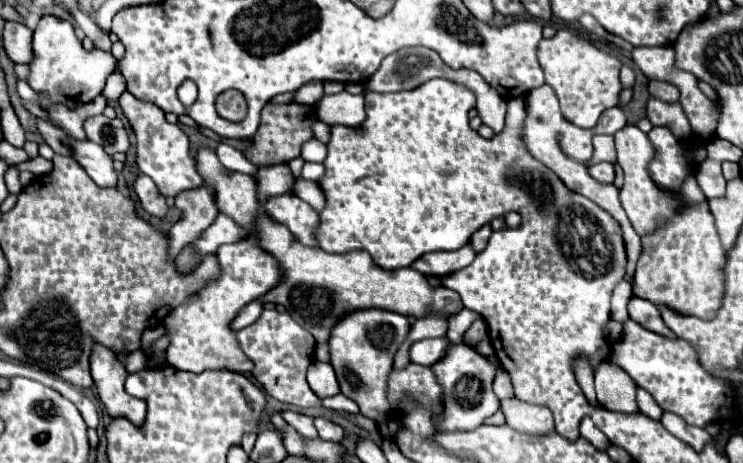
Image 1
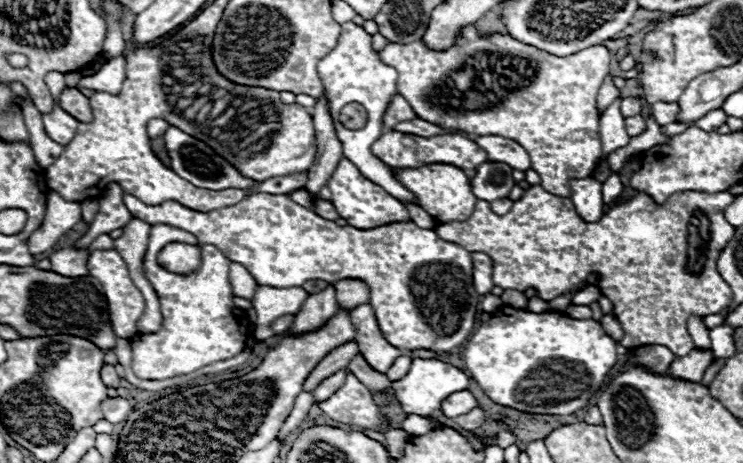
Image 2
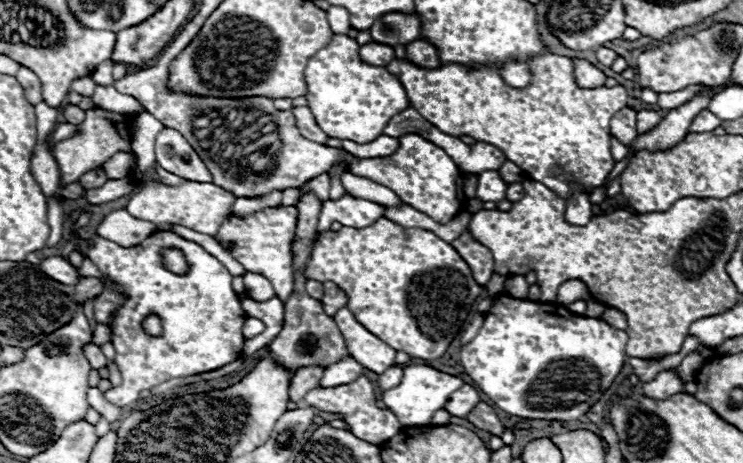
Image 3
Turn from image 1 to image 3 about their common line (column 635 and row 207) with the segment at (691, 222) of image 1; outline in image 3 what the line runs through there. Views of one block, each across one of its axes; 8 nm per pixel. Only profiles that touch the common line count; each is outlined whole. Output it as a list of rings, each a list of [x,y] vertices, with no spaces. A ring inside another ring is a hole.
[[[276,206],[276,208],[268,208],[264,212],[256,212],[244,220],[230,216],[228,220],[224,220],[218,234],[214,236],[216,240],[238,244],[236,250],[232,250],[232,256],[246,270],[266,276],[282,300],[286,300],[292,292],[292,241],[297,215],[296,206]]]

